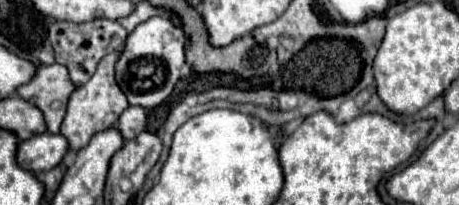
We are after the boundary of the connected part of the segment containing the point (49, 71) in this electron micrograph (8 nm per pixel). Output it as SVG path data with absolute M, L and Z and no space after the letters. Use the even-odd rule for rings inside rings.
M60 63L38 67L38 75L18 87L18 95L30 103L34 103L44 115L50 133L60 133L62 119L66 115L66 105L70 93L76 89L72 83L68 69Z

